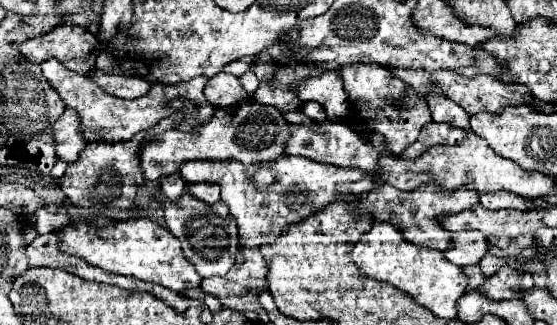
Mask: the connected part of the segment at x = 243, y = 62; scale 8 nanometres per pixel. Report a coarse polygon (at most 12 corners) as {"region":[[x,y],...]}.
{"region":[[237,59],[225,65],[225,73],[241,77],[251,71],[251,59]]}

